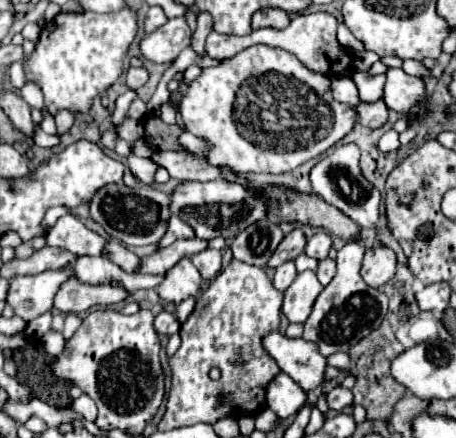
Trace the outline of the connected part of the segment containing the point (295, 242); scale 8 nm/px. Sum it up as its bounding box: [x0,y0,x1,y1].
[267,227,307,267]

